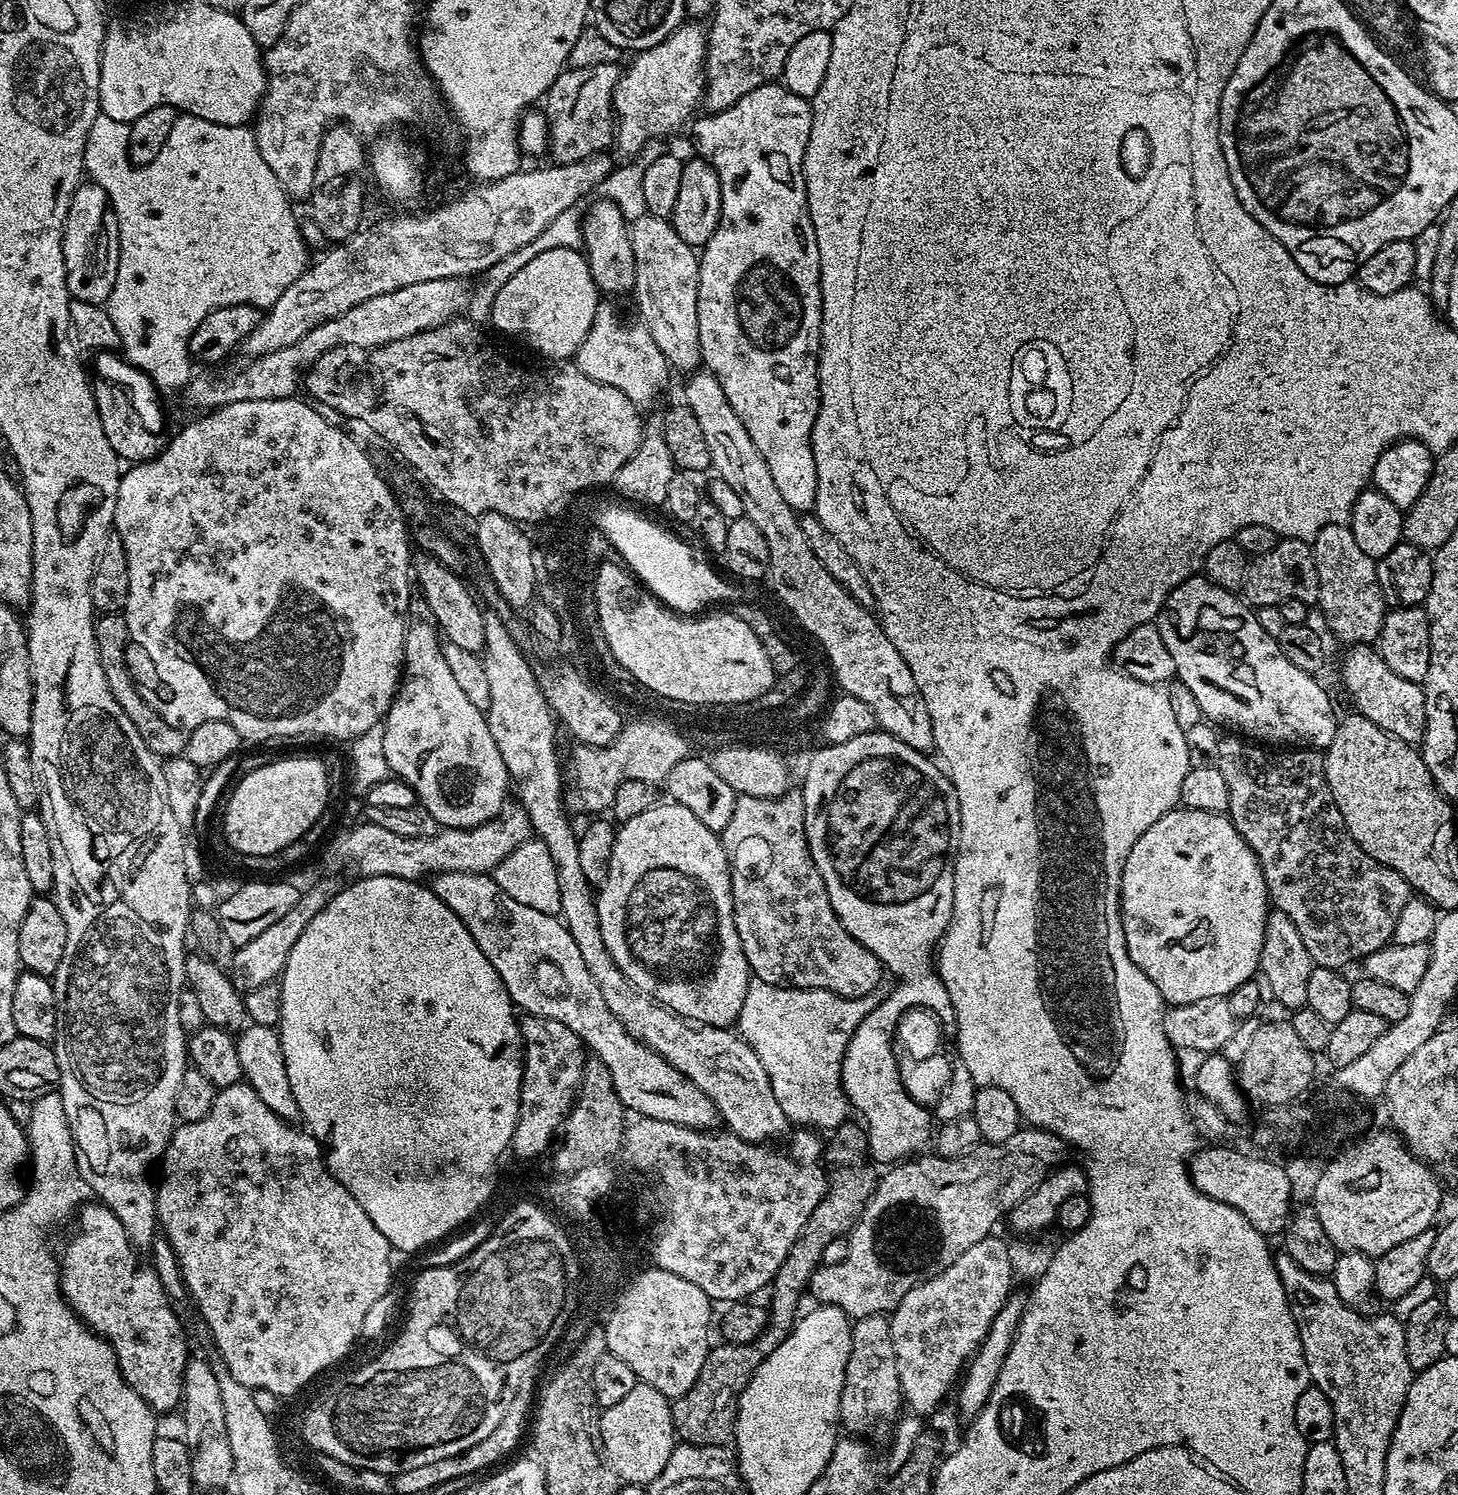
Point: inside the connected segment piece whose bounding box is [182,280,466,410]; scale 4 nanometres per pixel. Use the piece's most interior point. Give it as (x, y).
(378, 321)

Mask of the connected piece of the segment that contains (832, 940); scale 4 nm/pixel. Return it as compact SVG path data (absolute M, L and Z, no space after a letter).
M789 790L775 798L737 795L734 814L726 822L722 839L732 879L734 926L738 926L742 954L746 954L748 971L755 979L786 988L821 988L846 998L879 989L880 960L844 929L838 914L834 914L834 906L830 906L826 882L822 882L822 874L814 866L804 829L803 791Z

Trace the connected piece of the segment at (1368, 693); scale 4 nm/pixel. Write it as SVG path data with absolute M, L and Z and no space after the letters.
M1367 644L1347 647L1342 658L1340 674L1342 682L1350 694L1355 711L1374 722L1387 733L1394 734L1400 741L1413 746L1419 745L1425 734L1426 708L1423 687L1409 679L1401 678L1386 665L1379 651Z

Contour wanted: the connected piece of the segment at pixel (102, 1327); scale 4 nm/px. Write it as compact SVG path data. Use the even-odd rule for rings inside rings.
M99 1202L85 1203L79 1212L75 1217L76 1233L65 1242L64 1253L58 1256L60 1291L64 1293L68 1307L96 1335L108 1341L116 1355L122 1378L152 1407L153 1412L163 1414L171 1408L179 1409L183 1394L183 1374L190 1359L185 1325L184 1328L180 1325L159 1274L150 1265L140 1264L136 1257L139 1256L138 1250L130 1242L116 1215Z

